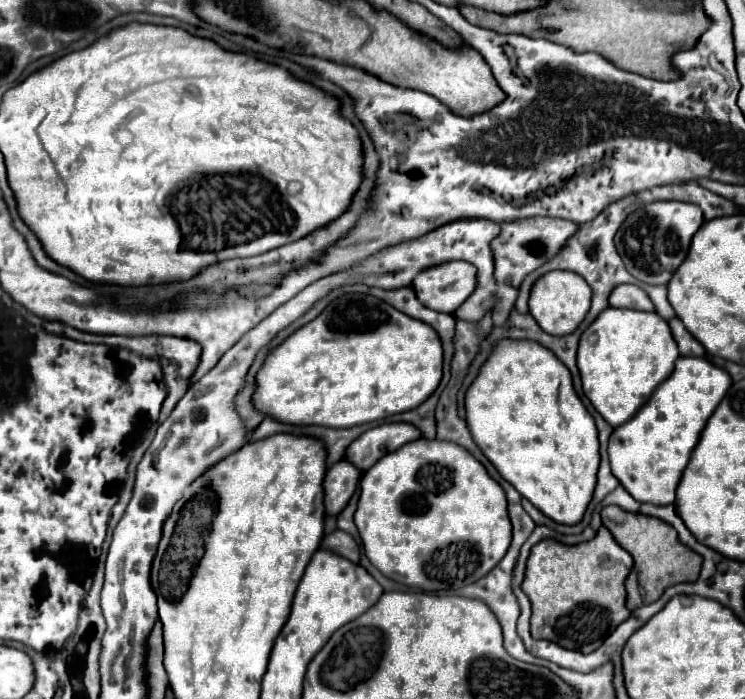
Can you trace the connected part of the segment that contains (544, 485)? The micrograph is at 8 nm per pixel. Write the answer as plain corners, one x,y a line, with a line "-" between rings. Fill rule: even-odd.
503,340
503,344
493,346
487,362
467,388
465,410
473,442
521,496
559,524
577,524
583,518
597,482
599,440
591,414
573,390
567,366
559,364
541,344
531,344
531,340

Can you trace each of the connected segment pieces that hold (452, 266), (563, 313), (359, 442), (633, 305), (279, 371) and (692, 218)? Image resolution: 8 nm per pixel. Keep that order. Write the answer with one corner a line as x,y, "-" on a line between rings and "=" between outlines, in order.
447,262
435,268
425,268
413,280
419,300
437,312
453,314
475,290
477,268
469,262
=
551,270
543,274
531,288
529,296
529,312
537,320
537,324
553,334
553,336
563,336
573,332
581,320
585,318
587,310
591,306
591,288
589,284
573,272
563,272
563,270
=
381,424
353,440
347,446
343,460
351,462
355,468
365,472
385,454
395,452
403,444
413,442
417,438
419,432
411,424
=
619,284
611,296
609,304
615,308
631,308
631,310
645,310
653,312
653,302
649,302
649,296
635,284
=
345,294
277,348
269,350
255,376
253,406
257,412
291,426
353,428
417,408
439,386
441,364
441,342
431,326
409,318
375,296
=
673,200
651,202
627,216
615,234
615,246
631,276
647,284
667,284
673,272
685,260
691,238
703,222
703,212
695,204

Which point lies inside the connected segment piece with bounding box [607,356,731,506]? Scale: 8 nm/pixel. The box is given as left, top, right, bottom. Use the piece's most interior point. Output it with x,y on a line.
648,454

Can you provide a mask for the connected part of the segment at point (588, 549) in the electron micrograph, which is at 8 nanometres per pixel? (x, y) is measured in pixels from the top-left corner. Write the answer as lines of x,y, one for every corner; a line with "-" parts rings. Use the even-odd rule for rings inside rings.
601,526
593,540
565,546
557,540
541,540
531,548
525,580
521,584
531,600
531,636
551,640
563,648
589,654
629,618
625,608
625,578
633,558
625,552
611,532

